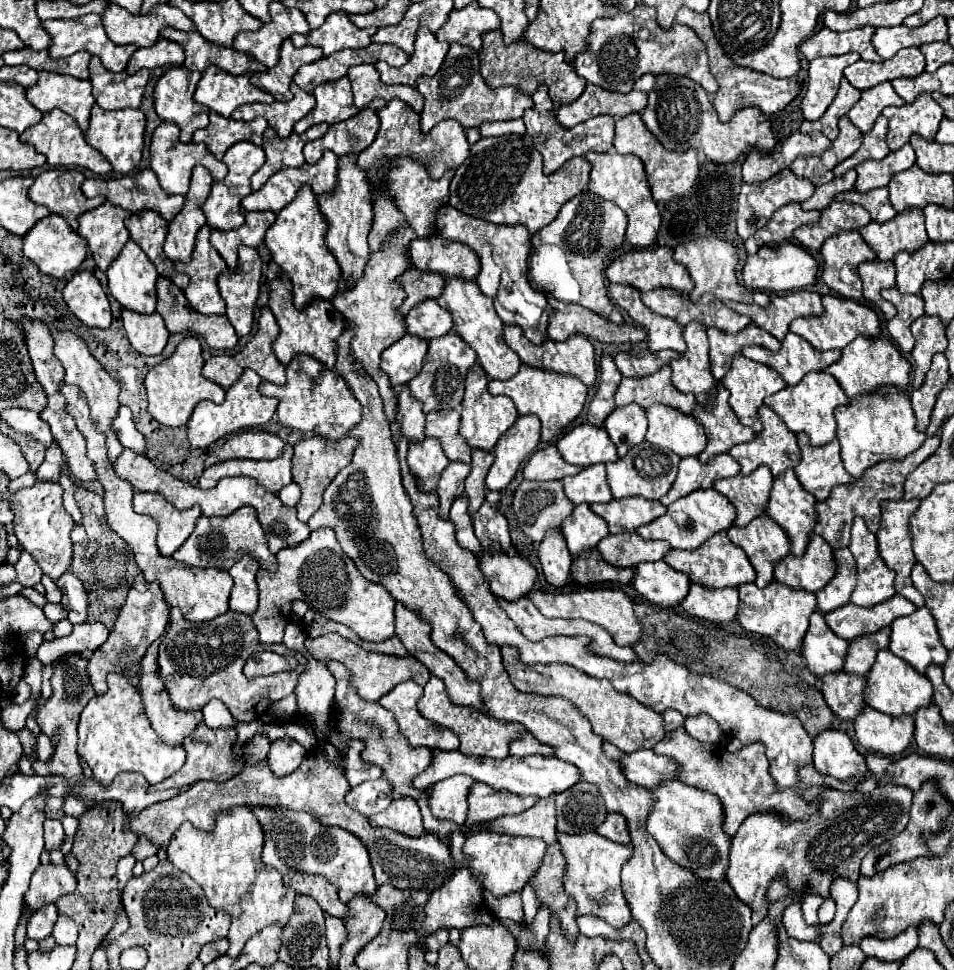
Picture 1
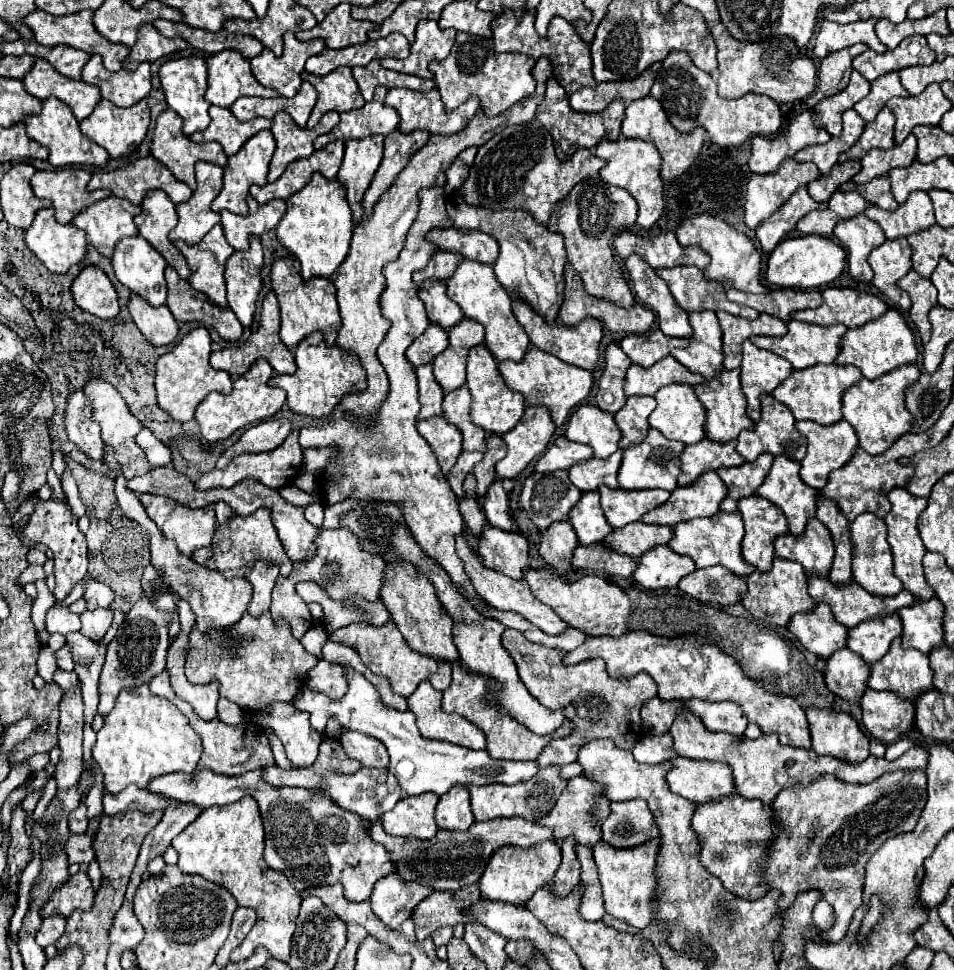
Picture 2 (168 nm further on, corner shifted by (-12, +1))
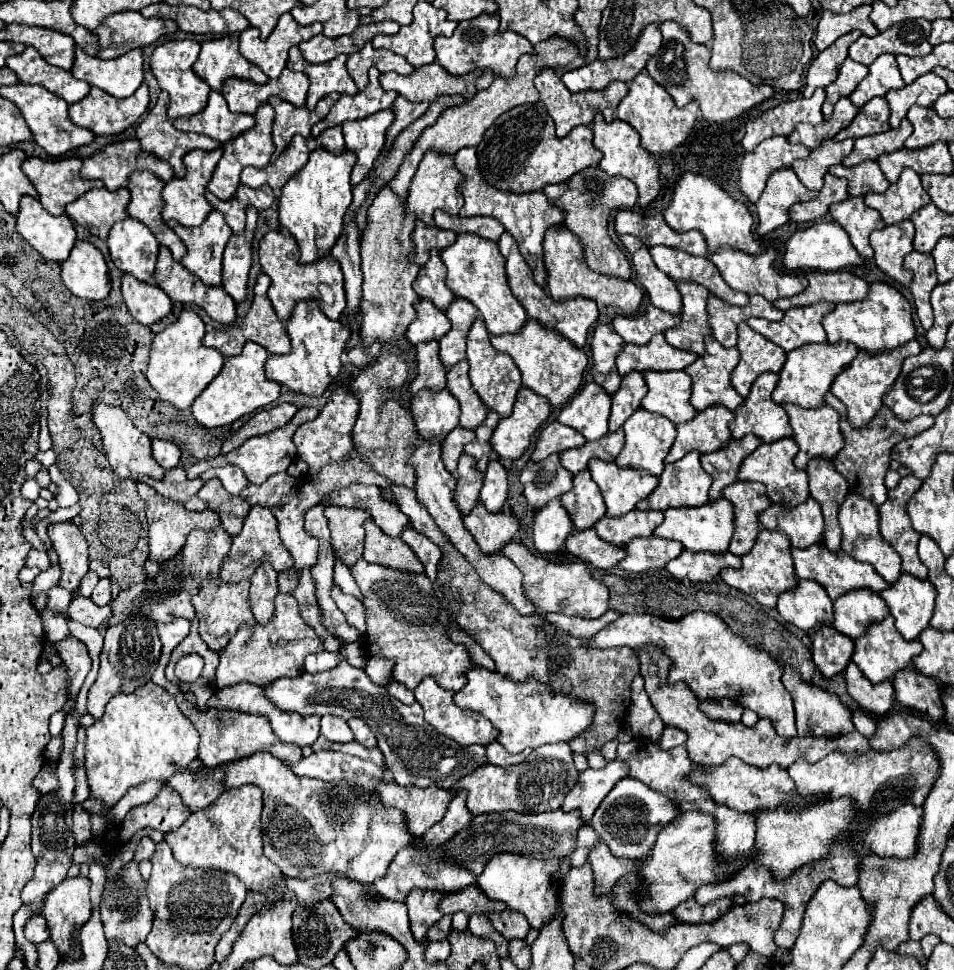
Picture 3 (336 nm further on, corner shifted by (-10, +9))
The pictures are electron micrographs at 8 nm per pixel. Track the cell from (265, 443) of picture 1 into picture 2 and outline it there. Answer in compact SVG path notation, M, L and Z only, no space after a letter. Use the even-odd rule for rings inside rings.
M267 419L259 425L249 427L237 443L233 443L217 461L217 467L223 469L233 457L241 453L267 453L277 449L287 435L291 433L291 421L289 419Z

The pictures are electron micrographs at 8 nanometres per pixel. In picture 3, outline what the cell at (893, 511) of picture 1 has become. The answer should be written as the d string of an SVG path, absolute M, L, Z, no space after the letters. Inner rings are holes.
M915 475L903 477L895 489L889 491L887 501L879 507L879 533L901 555L901 569L919 579L927 579L927 567L917 555L919 533L913 529L907 517L907 503L921 487L921 479Z

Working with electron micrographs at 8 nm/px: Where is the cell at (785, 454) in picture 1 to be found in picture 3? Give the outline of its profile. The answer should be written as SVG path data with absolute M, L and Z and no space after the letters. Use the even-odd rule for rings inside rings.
M771 371L755 379L745 403L735 409L735 419L731 421L731 435L735 439L753 433L763 443L773 443L777 439L793 435L785 409L771 399L775 385L777 373Z

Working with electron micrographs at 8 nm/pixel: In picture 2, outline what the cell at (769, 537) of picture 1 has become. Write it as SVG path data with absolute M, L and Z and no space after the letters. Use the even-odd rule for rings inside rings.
M751 495L739 501L739 513L745 523L743 559L759 571L769 571L775 559L773 539L779 535L789 535L789 525L783 511L771 501Z

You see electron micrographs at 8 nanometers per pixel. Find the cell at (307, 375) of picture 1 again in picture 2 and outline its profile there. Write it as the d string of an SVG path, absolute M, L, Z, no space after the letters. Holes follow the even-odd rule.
M321 333L307 335L305 341L295 349L297 371L293 375L273 375L269 379L271 387L279 387L287 393L287 405L297 415L327 417L349 393L359 393L365 389L365 371L353 353L345 353L335 345L325 345Z

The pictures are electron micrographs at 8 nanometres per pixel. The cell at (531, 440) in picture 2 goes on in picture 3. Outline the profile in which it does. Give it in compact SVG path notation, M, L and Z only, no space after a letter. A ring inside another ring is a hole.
M521 387L513 413L499 421L491 435L491 445L501 459L519 459L531 445L533 433L547 421L551 405L535 391Z

